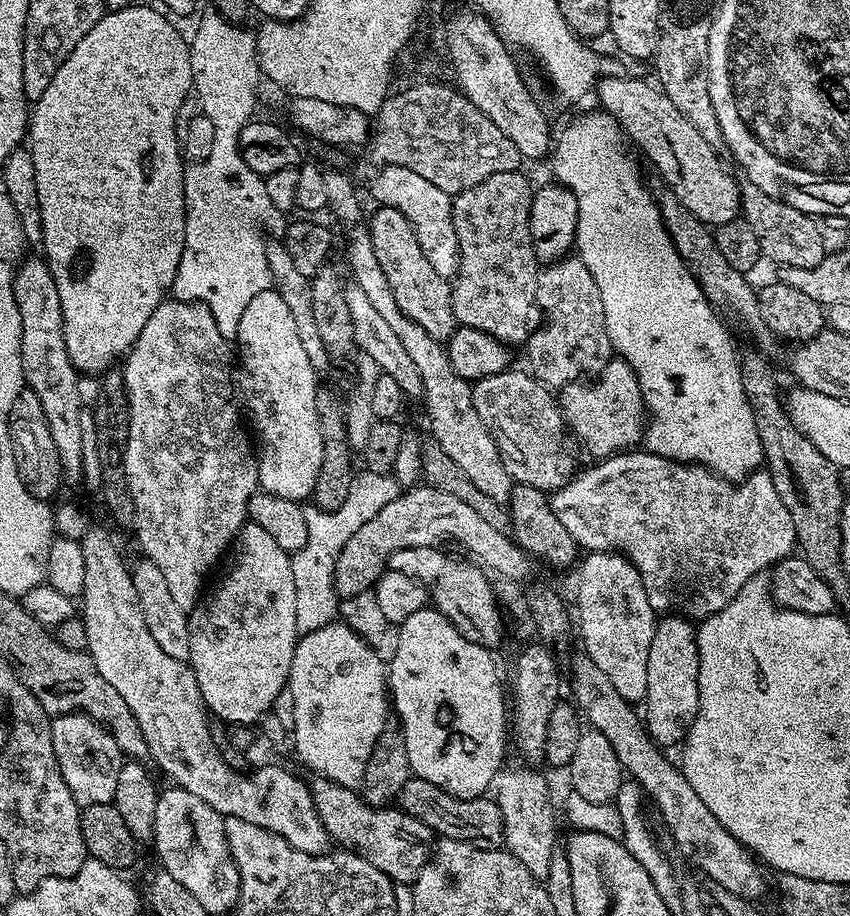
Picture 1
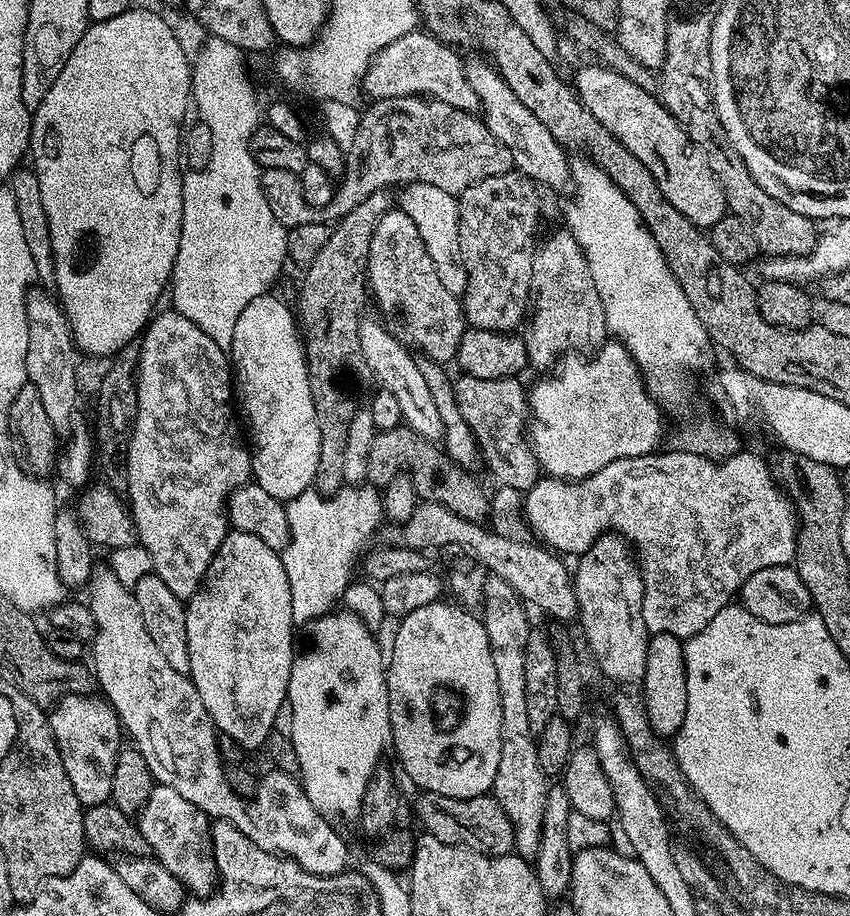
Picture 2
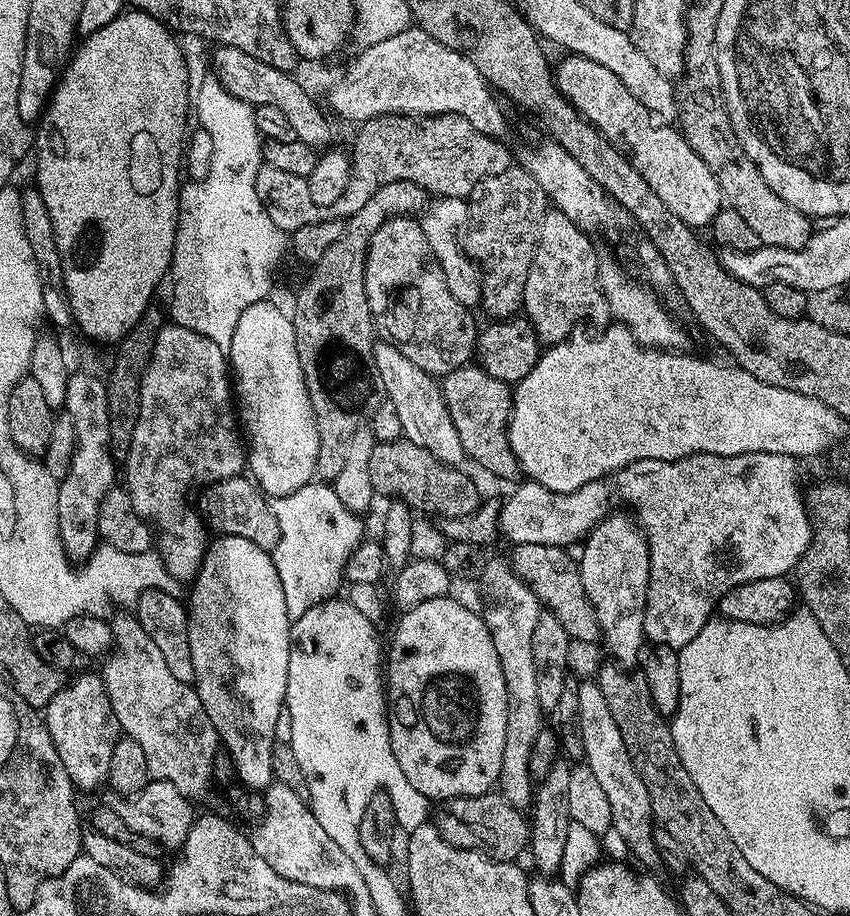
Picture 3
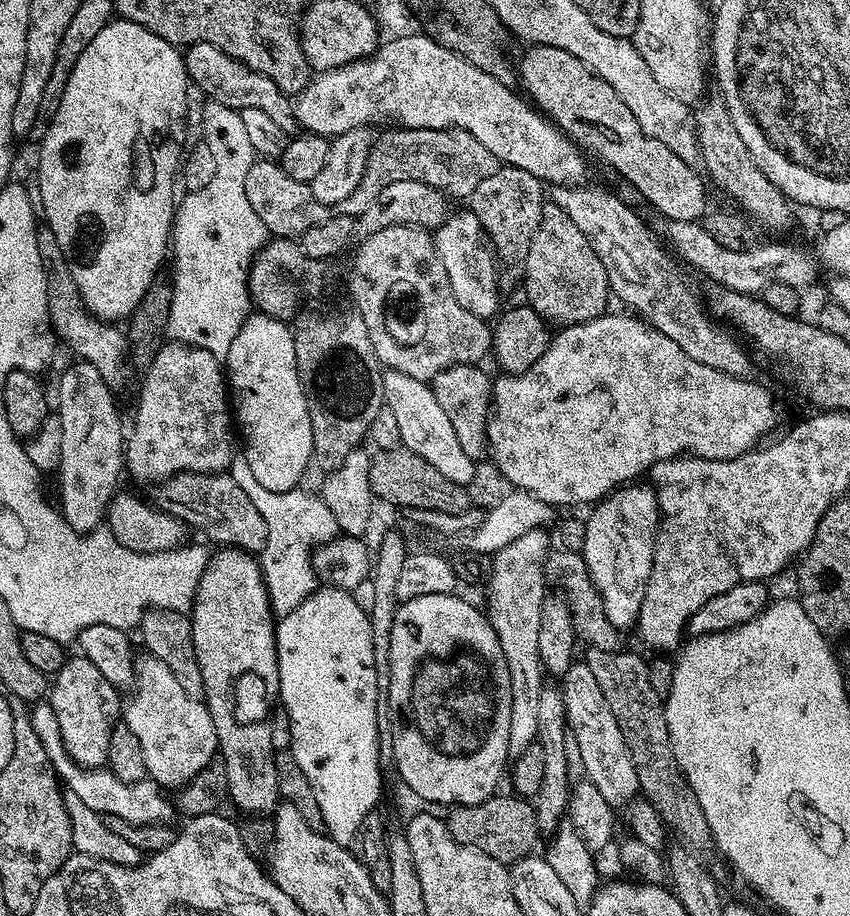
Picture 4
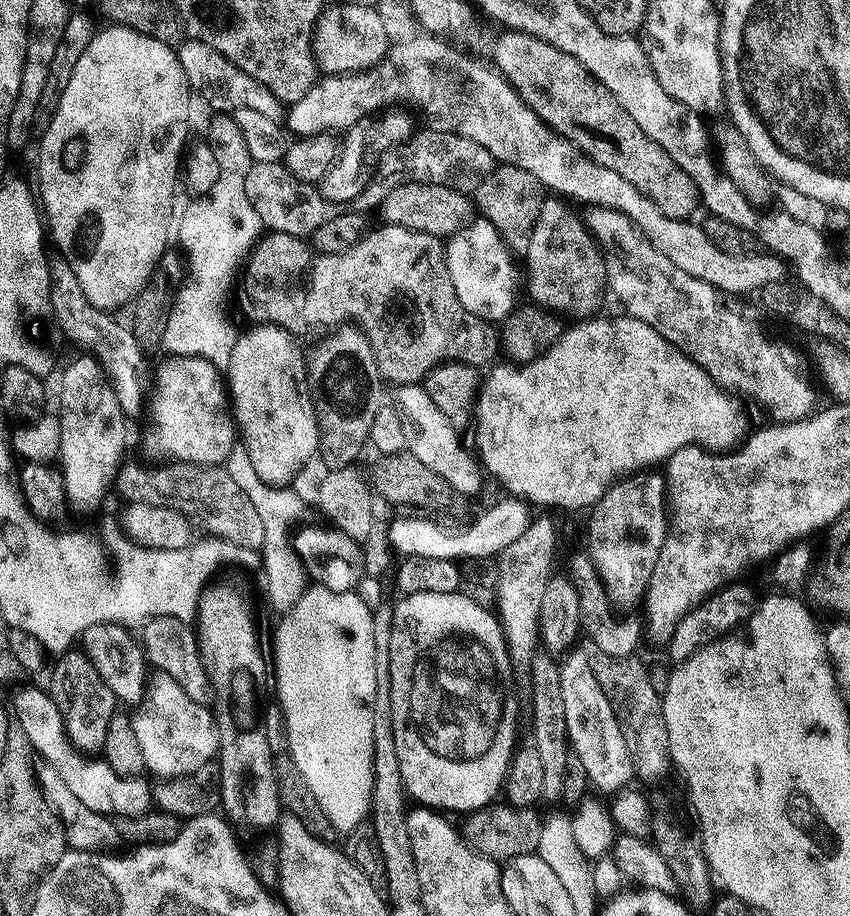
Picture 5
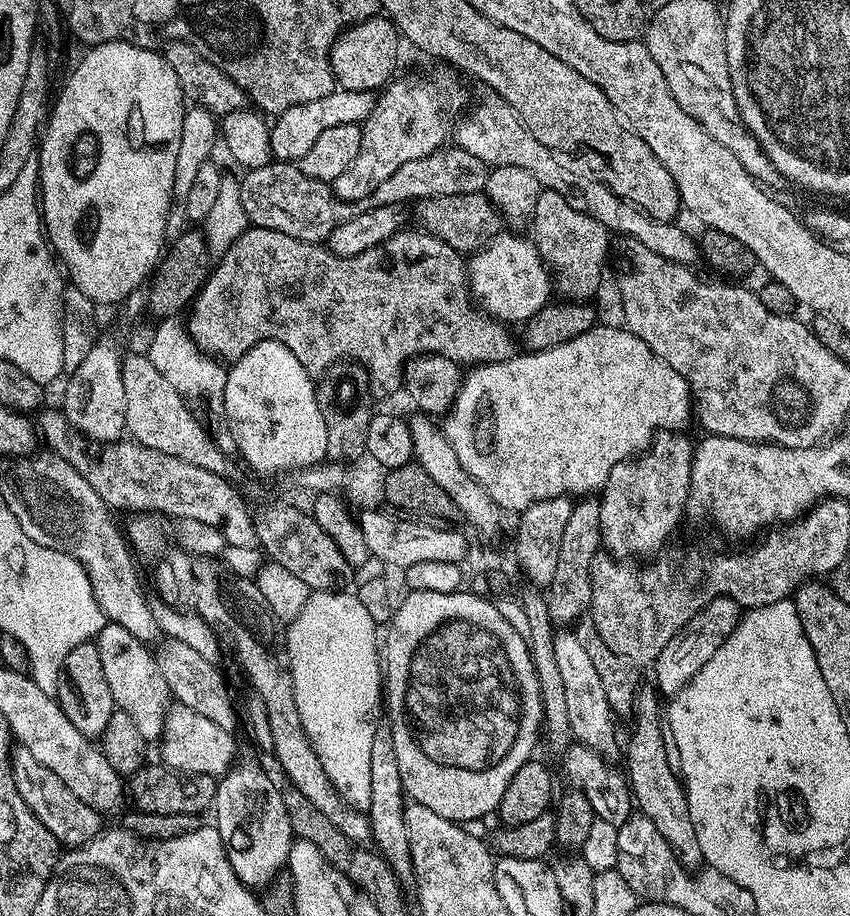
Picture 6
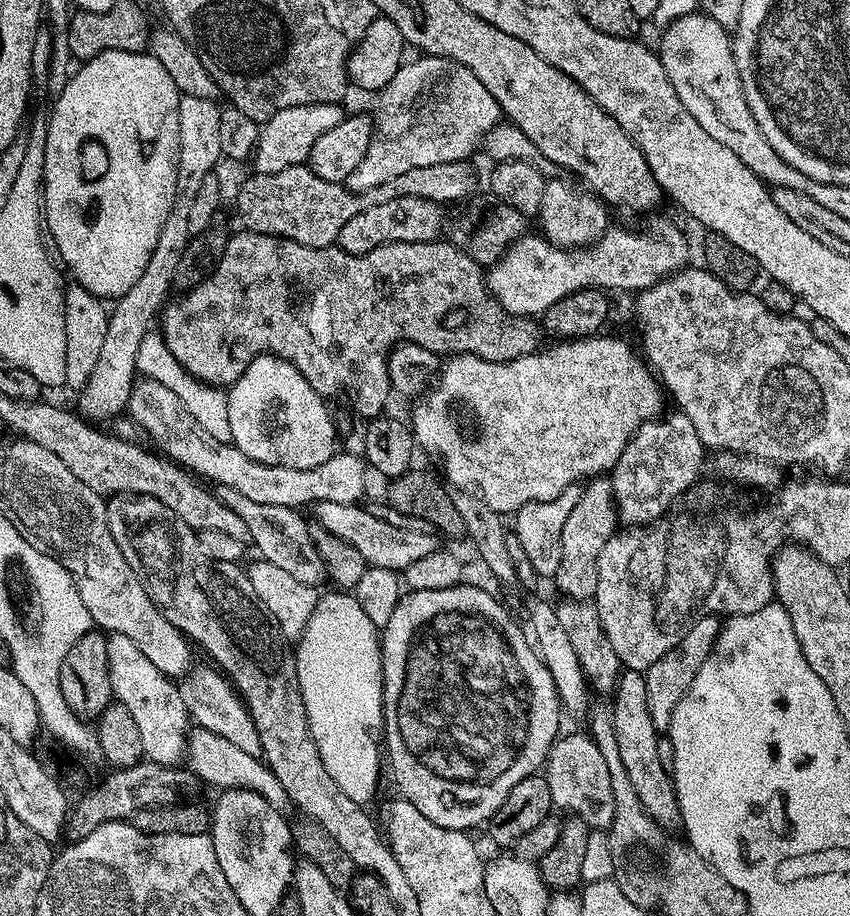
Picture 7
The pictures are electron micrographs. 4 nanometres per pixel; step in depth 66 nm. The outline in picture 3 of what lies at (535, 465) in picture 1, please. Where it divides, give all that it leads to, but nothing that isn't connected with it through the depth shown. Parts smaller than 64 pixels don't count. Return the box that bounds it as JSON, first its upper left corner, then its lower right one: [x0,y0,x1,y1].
[442,366,518,481]

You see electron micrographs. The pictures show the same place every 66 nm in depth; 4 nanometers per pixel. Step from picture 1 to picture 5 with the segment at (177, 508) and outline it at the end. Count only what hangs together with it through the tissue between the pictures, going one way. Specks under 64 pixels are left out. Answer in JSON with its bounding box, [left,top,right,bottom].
[145,356,238,465]

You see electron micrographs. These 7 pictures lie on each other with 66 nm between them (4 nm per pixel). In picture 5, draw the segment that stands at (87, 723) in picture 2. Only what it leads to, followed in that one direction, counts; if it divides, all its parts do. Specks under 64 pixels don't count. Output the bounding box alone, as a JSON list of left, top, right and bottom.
[50,650,118,754]

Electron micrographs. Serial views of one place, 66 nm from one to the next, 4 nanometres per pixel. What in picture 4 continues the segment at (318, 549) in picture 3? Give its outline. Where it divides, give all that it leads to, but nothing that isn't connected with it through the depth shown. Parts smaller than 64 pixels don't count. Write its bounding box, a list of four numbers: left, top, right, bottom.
[228,454,339,617]

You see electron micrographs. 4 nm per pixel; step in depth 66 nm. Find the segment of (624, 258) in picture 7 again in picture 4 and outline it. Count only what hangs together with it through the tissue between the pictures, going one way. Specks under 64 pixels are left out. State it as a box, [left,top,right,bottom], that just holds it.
[434,210,501,321]

